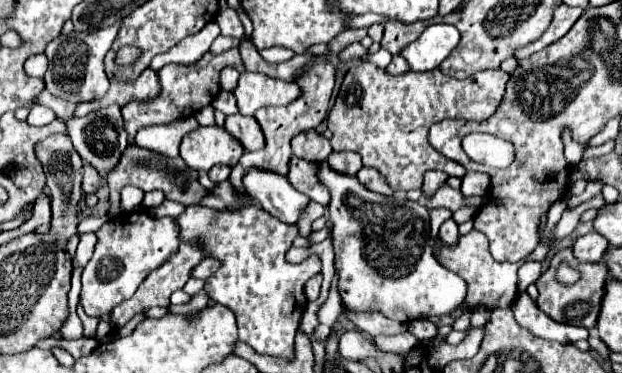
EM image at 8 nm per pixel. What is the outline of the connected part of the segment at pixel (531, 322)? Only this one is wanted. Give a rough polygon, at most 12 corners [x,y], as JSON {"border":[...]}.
{"border":[[526,292],[514,300],[514,316],[532,334],[570,344],[588,330],[564,326],[534,306]]}

